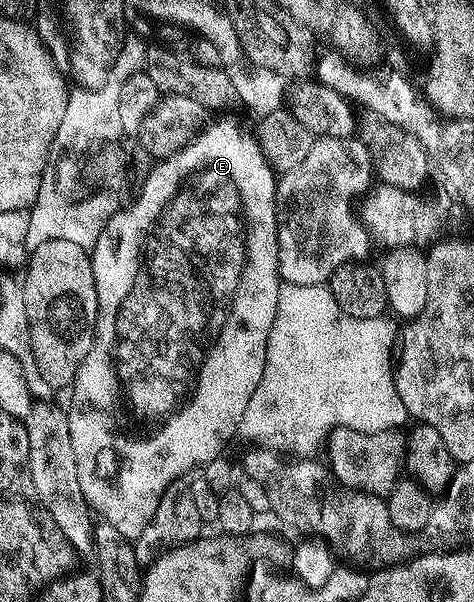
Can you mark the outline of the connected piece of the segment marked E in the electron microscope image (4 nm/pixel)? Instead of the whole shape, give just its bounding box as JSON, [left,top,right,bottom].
[66,125,281,539]

